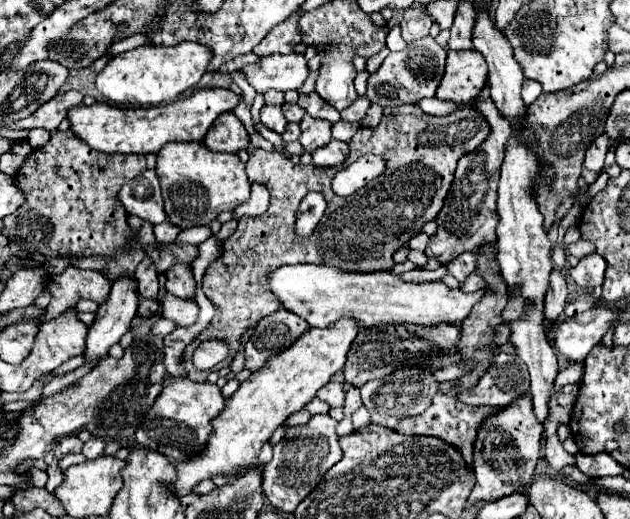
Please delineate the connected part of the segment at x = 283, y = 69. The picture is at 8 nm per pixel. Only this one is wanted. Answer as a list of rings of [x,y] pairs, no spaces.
[[[297,53],[289,55],[269,55],[259,59],[253,65],[245,65],[241,69],[245,73],[249,85],[257,93],[265,93],[267,89],[299,89],[309,75],[307,59]]]

